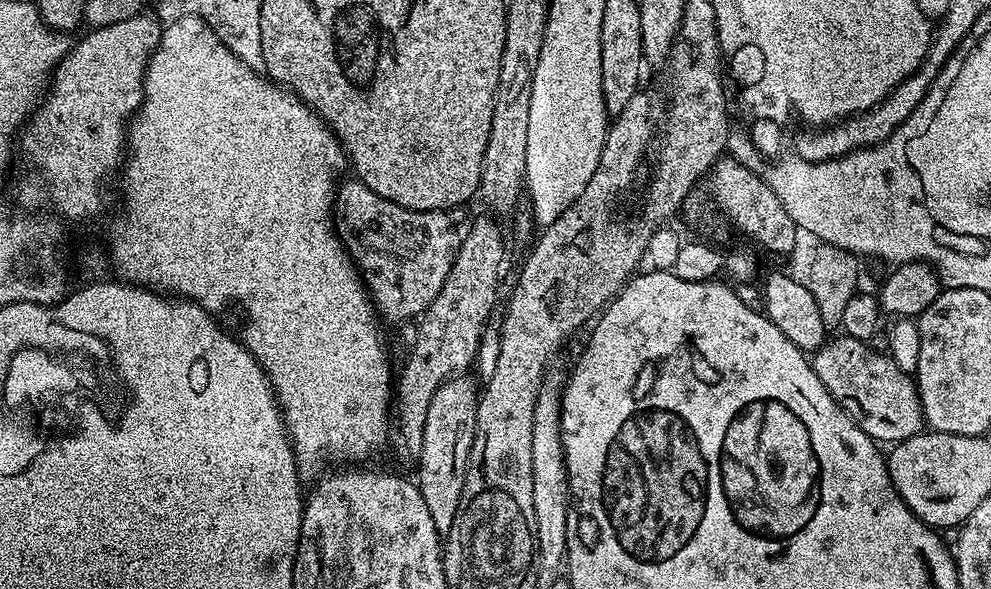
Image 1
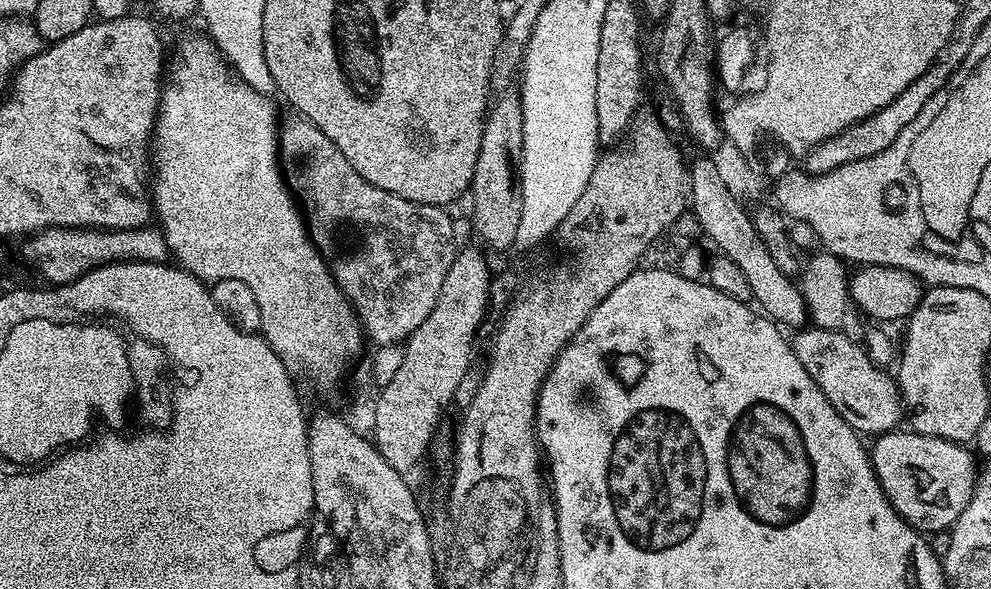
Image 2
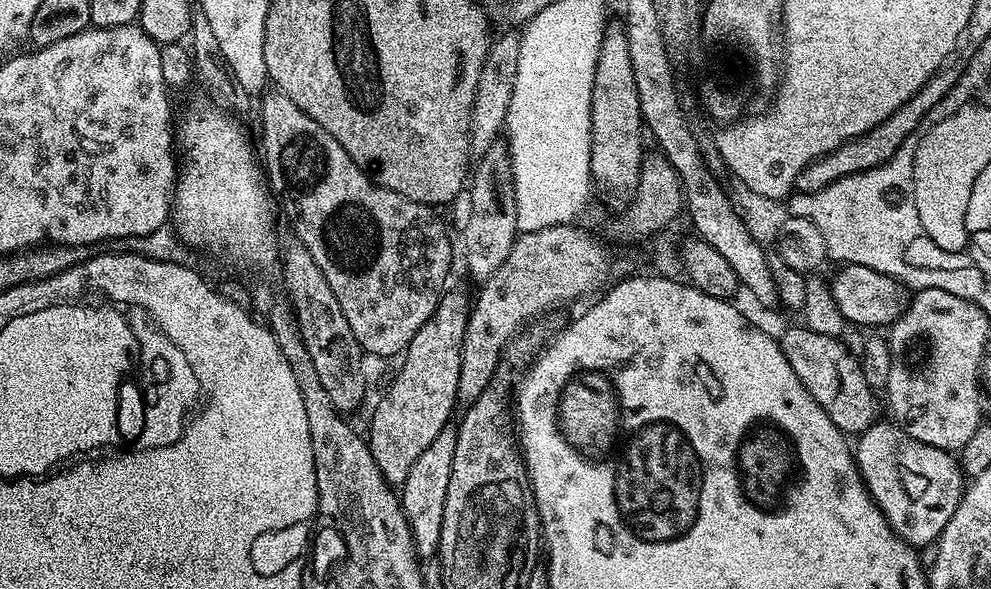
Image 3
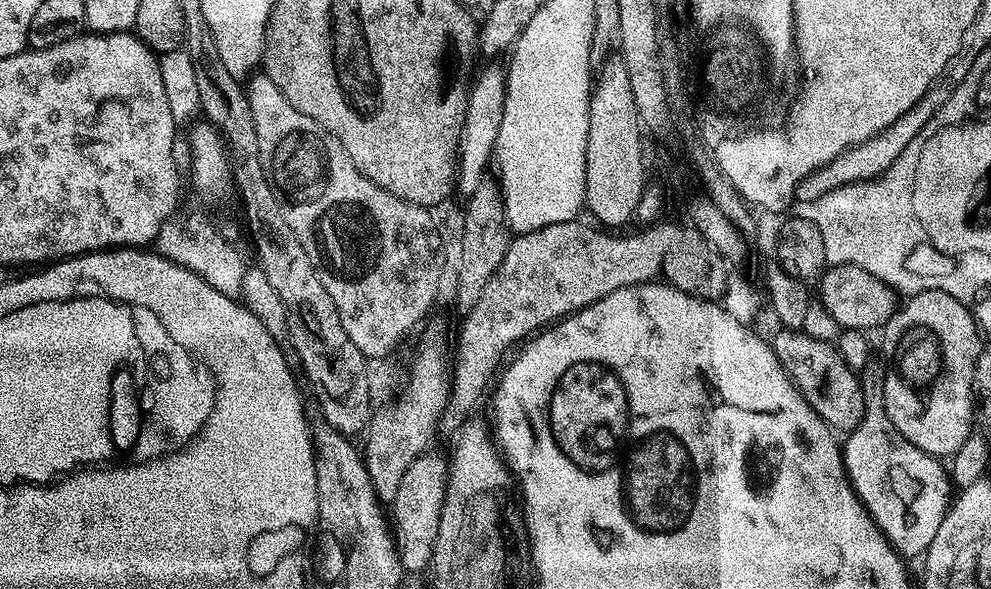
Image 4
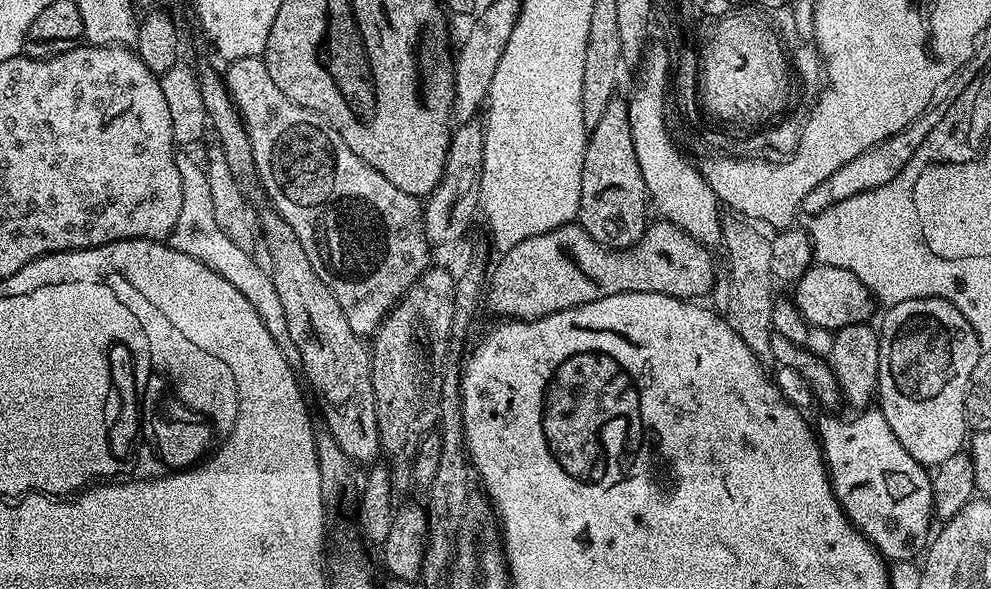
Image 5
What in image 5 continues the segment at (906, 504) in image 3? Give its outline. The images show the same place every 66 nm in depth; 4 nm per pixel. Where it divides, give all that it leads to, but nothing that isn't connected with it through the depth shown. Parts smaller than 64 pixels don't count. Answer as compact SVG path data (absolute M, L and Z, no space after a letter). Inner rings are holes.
M878 410L861 411L859 414L853 415L856 416L853 420L839 420L838 417L832 416L836 414L824 415L828 416L822 417L818 422L815 421L814 431L819 439L820 449L824 452L824 462L828 465L828 477L832 480L832 490L836 493L836 501L839 502L840 509L848 515L849 524L853 524L878 549L885 561L912 560L916 558L916 555L919 557L929 543L930 533L933 531L932 524L934 525L934 497L932 495L932 477L929 469L914 458L910 458L910 454L906 454L902 442L898 442L898 438L894 438L894 430L890 430L886 418Z

